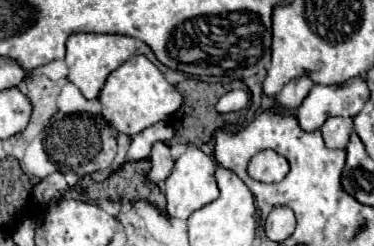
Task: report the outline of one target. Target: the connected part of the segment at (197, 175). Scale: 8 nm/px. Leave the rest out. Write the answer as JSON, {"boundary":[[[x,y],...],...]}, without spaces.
{"boundary":[[[187,146],[185,152],[175,160],[171,176],[165,180],[165,198],[167,198],[169,216],[181,220],[187,220],[195,210],[219,198],[219,188],[215,182],[215,160],[197,146]]]}

